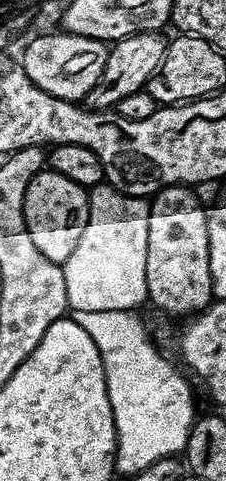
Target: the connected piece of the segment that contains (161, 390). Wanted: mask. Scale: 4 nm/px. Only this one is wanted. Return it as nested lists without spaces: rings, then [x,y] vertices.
[[[125,310],[74,311],[71,318],[89,332],[101,355],[115,420],[118,460],[143,457],[142,464],[151,465],[163,457],[179,455],[186,450],[197,412],[191,398],[191,385],[179,374],[180,366],[175,366],[151,343],[146,323],[137,316],[136,312]]]

